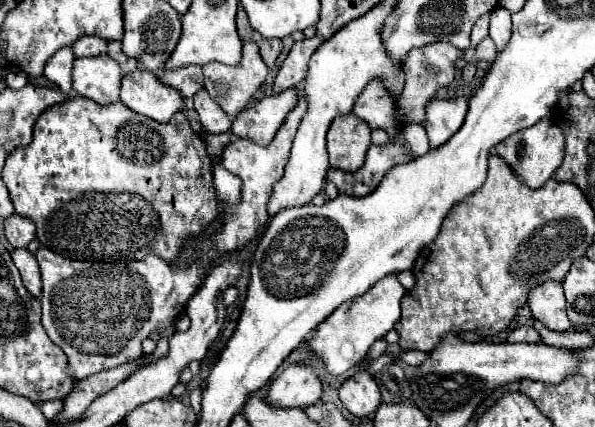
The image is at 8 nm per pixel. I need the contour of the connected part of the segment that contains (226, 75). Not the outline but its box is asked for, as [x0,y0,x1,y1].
[204,42,268,118]

